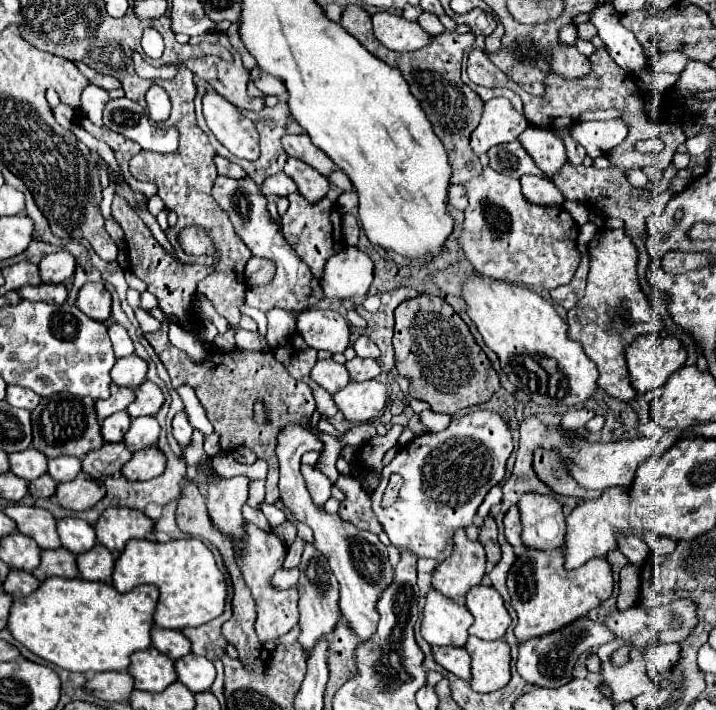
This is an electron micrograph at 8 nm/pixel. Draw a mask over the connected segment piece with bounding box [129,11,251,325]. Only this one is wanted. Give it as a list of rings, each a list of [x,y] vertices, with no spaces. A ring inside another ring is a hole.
[[[167,11],[167,25],[155,25],[155,29],[163,35],[165,39],[165,53],[159,61],[151,61],[147,59],[149,63],[153,65],[165,65],[169,61],[169,65],[177,65],[179,63],[179,71],[173,79],[169,81],[163,81],[159,79],[157,83],[169,93],[171,97],[171,115],[167,121],[163,123],[155,123],[155,125],[161,125],[161,127],[169,127],[169,125],[177,125],[179,131],[181,131],[181,143],[179,143],[179,149],[171,155],[161,155],[161,153],[139,153],[135,157],[131,157],[129,161],[129,171],[135,179],[139,181],[151,181],[159,187],[159,197],[165,201],[167,209],[173,209],[179,217],[177,225],[173,229],[167,229],[167,237],[171,241],[171,245],[175,247],[177,251],[177,257],[183,261],[183,263],[201,263],[201,265],[213,265],[215,271],[209,273],[203,281],[199,281],[197,285],[197,291],[207,295],[213,303],[213,307],[217,309],[219,315],[223,315],[231,325],[237,325],[239,323],[239,305],[245,301],[245,291],[247,291],[247,283],[245,283],[245,275],[243,275],[243,269],[245,269],[245,263],[251,259],[249,255],[249,249],[243,245],[243,241],[235,235],[233,231],[233,225],[227,217],[227,213],[217,205],[217,201],[211,197],[211,187],[213,187],[213,181],[217,177],[217,169],[213,165],[213,157],[217,155],[217,151],[211,147],[209,143],[209,137],[201,131],[201,127],[195,123],[195,107],[193,107],[193,99],[195,99],[195,93],[197,93],[197,87],[195,87],[195,81],[193,81],[193,73],[185,67],[185,61],[187,59],[193,59],[193,57],[201,57],[205,55],[213,55],[222,58],[226,61],[231,61],[233,56],[225,47],[221,47],[219,43],[210,44],[205,42],[203,45],[179,45],[175,41],[175,35],[171,33],[171,27],[169,27],[169,11]],[[189,225],[197,225],[197,227],[203,227],[207,229],[213,245],[215,245],[215,253],[219,259],[213,259],[213,255],[187,255],[183,253],[183,249],[179,247],[179,233],[189,227]]]

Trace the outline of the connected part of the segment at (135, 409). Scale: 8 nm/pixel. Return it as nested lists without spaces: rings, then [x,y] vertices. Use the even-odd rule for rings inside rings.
[[[145,381],[135,389],[135,401],[127,407],[127,413],[129,417],[141,417],[141,415],[149,415],[149,411],[159,411],[161,405],[163,405],[161,389],[155,383]]]

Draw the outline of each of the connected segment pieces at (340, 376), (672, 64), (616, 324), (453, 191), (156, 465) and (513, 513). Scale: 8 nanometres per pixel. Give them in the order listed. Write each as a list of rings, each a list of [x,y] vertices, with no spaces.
[[[325,359],[315,363],[315,367],[311,369],[311,379],[333,395],[349,383],[349,373],[345,365],[339,365],[333,359]]]
[[[675,51],[663,55],[661,61],[665,61],[665,73],[681,73],[687,65],[687,57],[685,55],[675,55]]]
[[[599,229],[597,231],[599,237],[593,237],[587,245],[589,249],[589,275],[587,275],[587,289],[583,299],[567,311],[567,325],[569,325],[569,337],[579,341],[585,349],[585,353],[589,355],[589,359],[597,365],[599,369],[599,379],[597,385],[601,389],[607,391],[607,395],[619,399],[619,401],[631,401],[637,393],[631,389],[629,383],[629,371],[627,371],[627,363],[624,357],[627,345],[631,345],[635,341],[635,337],[639,335],[647,335],[647,333],[659,333],[663,331],[663,321],[661,317],[655,315],[649,299],[643,295],[641,287],[639,287],[639,279],[637,279],[637,249],[631,243],[631,239],[627,237],[625,229]]]
[[[453,185],[449,187],[449,199],[447,203],[457,209],[457,211],[463,211],[467,207],[467,197],[465,197],[465,189],[461,189],[461,185]]]
[[[157,447],[137,451],[129,463],[123,465],[121,473],[129,477],[129,481],[147,481],[165,471],[165,455]]]
[[[511,507],[503,519],[505,523],[505,539],[511,547],[521,547],[521,521],[519,521],[519,509]]]

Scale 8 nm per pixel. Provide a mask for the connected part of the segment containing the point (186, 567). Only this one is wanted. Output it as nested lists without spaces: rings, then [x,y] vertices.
[[[177,539],[167,543],[155,541],[127,541],[123,553],[117,557],[111,585],[119,591],[131,591],[137,585],[155,585],[159,587],[159,601],[155,607],[153,621],[159,627],[183,629],[187,625],[171,625],[171,623],[207,623],[223,613],[227,599],[227,585],[223,573],[217,569],[215,557],[205,543],[199,539]]]

